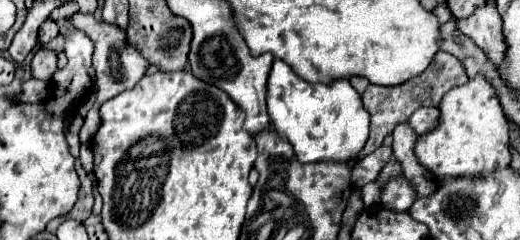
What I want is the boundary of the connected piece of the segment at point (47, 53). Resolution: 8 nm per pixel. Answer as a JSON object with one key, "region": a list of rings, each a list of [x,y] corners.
{"region":[[[37,50],[31,60],[33,78],[49,82],[55,70],[57,70],[57,54],[53,50]]]}

